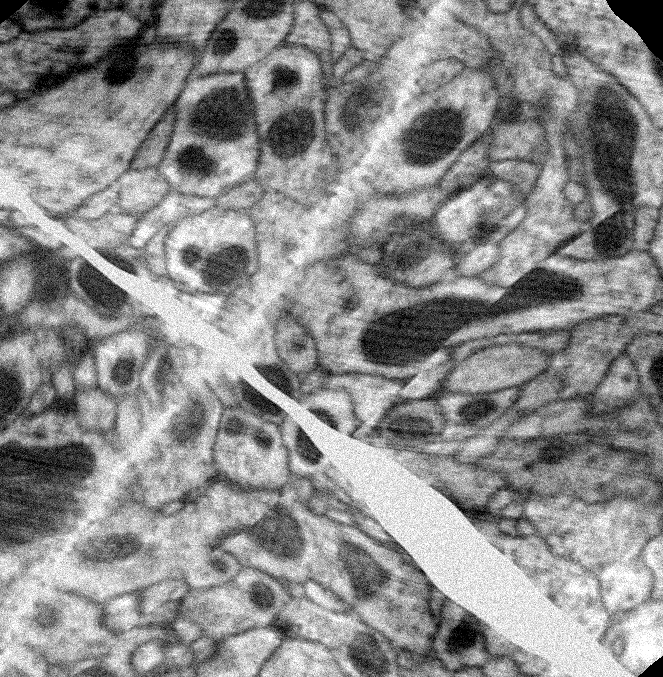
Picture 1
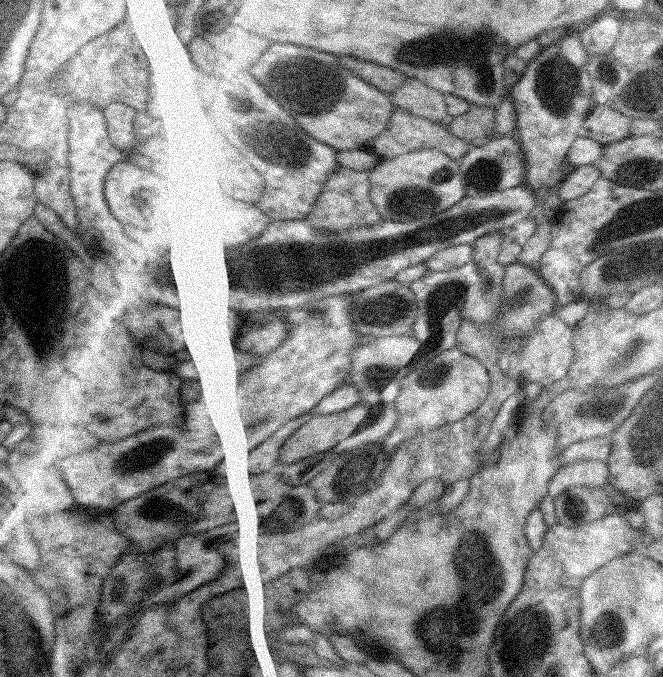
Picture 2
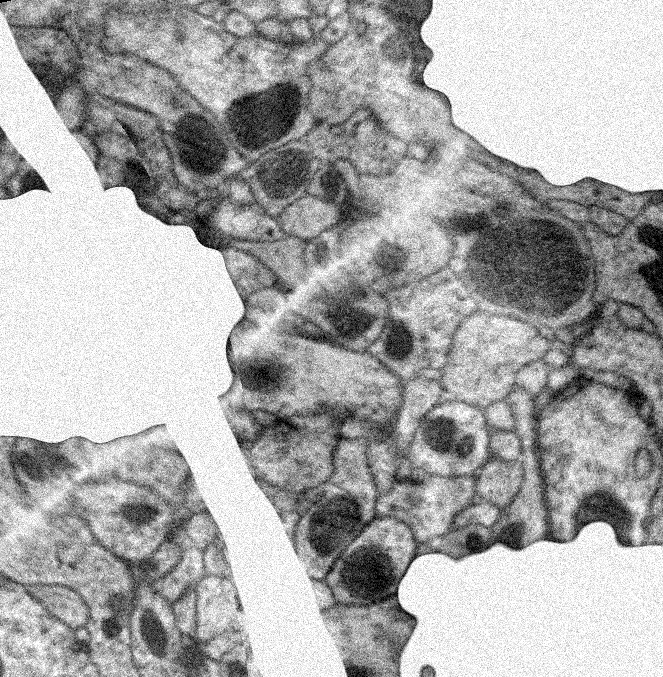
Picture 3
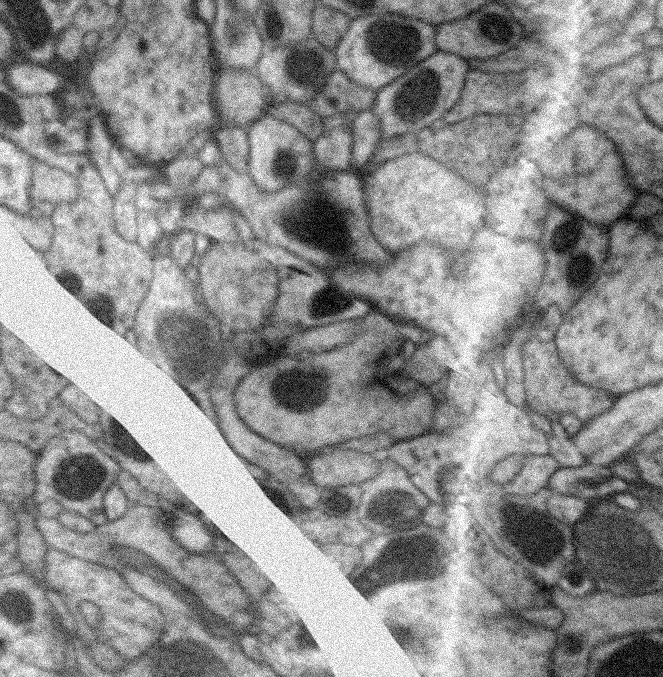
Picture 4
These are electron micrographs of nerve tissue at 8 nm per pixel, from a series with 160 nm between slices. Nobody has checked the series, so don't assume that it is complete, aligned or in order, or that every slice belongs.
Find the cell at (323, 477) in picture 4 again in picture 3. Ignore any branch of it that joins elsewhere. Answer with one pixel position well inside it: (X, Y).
(305, 216)

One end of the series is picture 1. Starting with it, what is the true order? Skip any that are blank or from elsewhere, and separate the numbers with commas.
1, 2, 3, 4

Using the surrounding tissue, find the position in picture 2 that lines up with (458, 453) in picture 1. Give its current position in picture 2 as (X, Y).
(322, 532)

